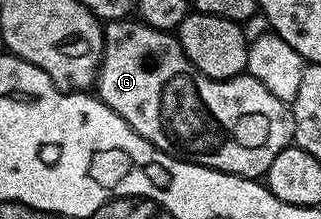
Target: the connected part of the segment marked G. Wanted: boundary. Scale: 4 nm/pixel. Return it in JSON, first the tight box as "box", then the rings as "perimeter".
{"box":[96,18,294,180],"perimeter":[[[137,18],[111,20],[102,33],[102,65],[98,67],[96,95],[111,110],[120,114],[136,134],[140,134],[152,146],[187,160],[189,164],[208,166],[212,170],[242,176],[245,180],[265,177],[280,150],[291,147],[294,138],[294,113],[291,105],[268,90],[249,74],[233,76],[227,80],[210,80],[184,54],[174,32],[156,30]]]}

